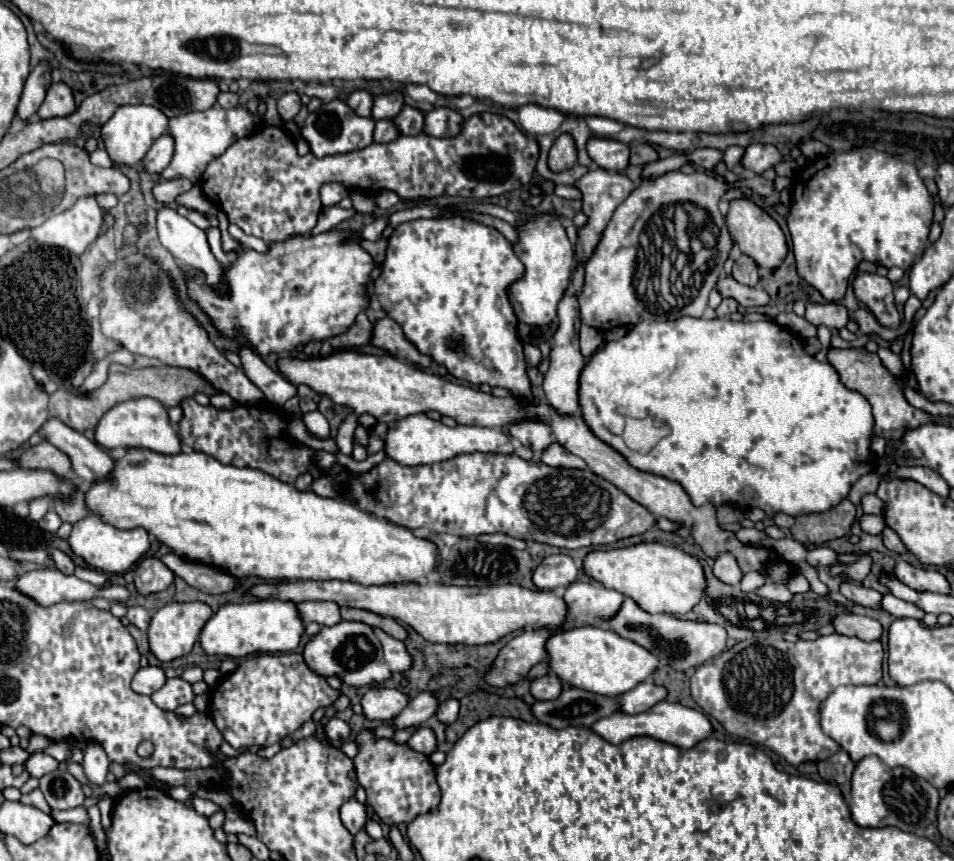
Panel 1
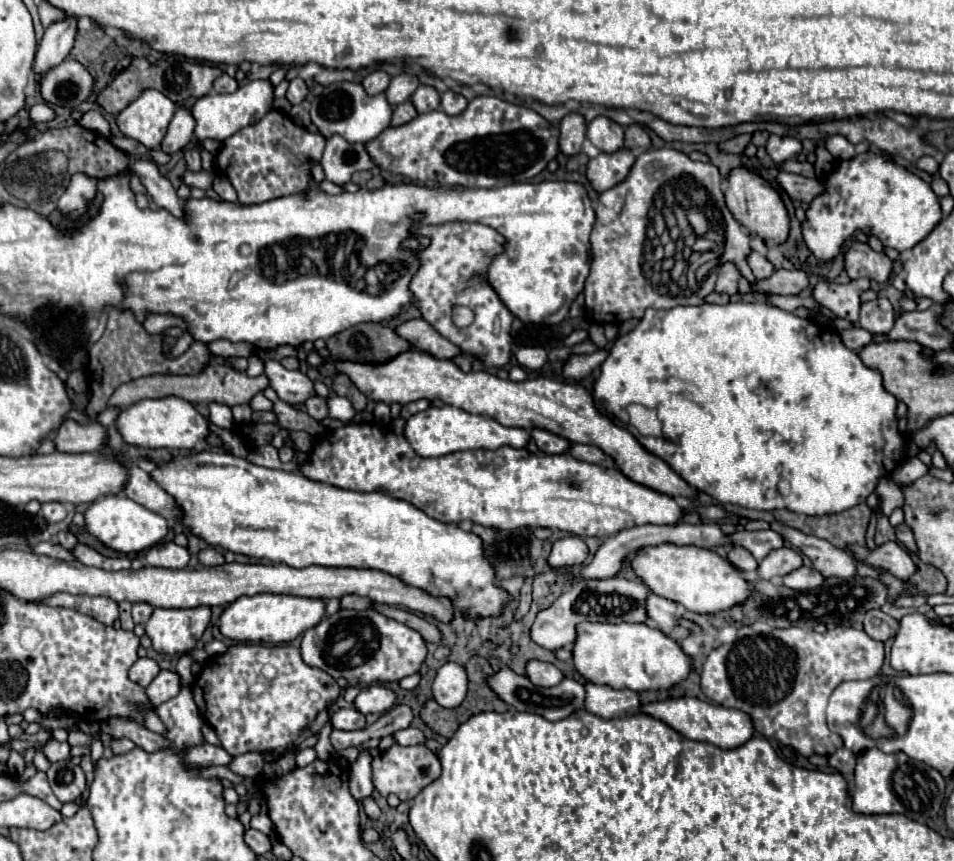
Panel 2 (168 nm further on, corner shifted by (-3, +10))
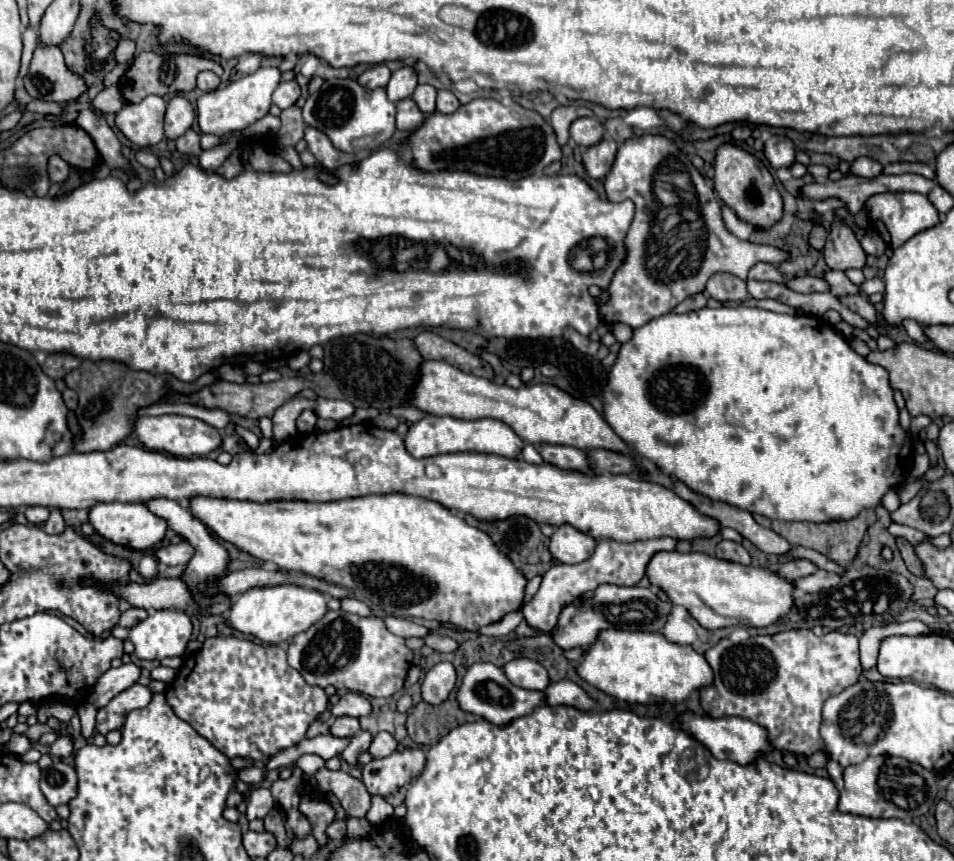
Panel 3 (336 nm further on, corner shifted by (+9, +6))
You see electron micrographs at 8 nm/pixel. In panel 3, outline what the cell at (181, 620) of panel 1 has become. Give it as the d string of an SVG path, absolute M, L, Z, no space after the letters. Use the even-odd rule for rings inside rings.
M152 611L148 619L130 629L128 639L134 643L138 659L182 657L192 635L192 621L184 611Z

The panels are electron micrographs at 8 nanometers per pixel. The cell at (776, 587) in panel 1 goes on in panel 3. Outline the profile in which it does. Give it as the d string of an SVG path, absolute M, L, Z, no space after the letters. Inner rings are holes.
M818 569L814 575L794 581L794 585L798 589L802 589L802 591L824 591L824 589L832 589L834 585L838 585L840 579L842 577L838 573L830 573L830 571Z

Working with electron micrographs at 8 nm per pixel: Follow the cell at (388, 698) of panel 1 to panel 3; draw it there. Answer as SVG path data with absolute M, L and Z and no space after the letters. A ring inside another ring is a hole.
M346 693L340 697L340 701L336 705L332 705L330 713L332 717L362 717L362 715L368 715L372 711L372 705L370 701L360 695L360 693Z

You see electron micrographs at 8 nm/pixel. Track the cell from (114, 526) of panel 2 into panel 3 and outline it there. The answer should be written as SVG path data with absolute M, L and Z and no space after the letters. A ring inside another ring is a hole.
M98 503L90 509L90 523L108 541L118 545L130 545L132 549L138 549L138 551L152 549L156 543L164 539L168 529L166 519L150 513L148 505L144 503Z

